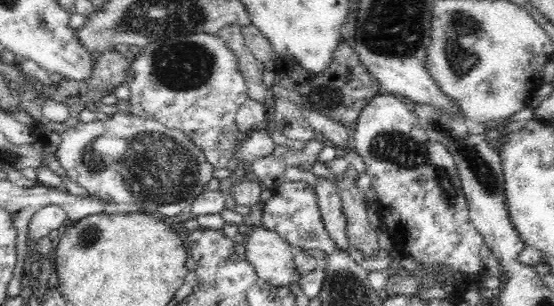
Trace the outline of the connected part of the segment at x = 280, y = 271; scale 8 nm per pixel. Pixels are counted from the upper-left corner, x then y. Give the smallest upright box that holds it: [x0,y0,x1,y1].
[244,226,302,288]

